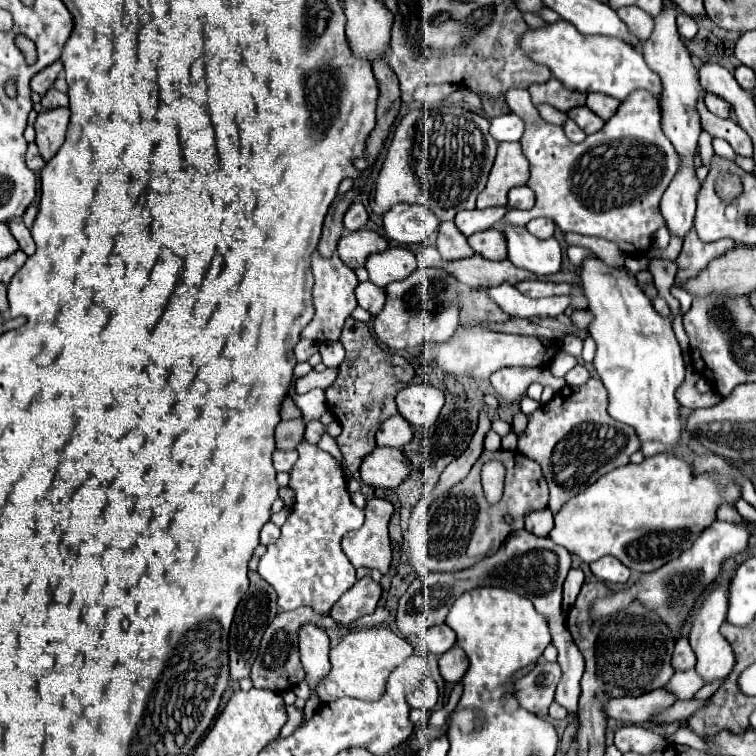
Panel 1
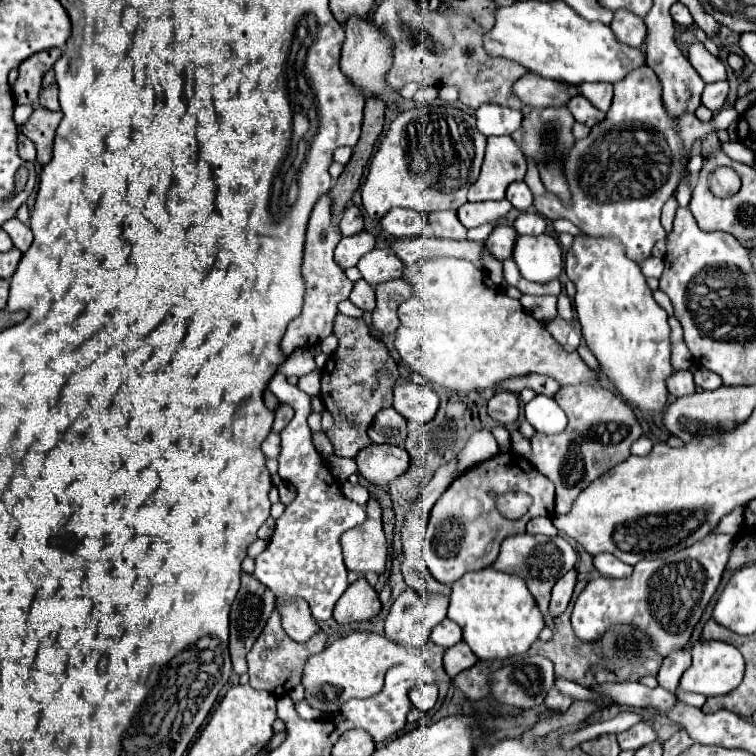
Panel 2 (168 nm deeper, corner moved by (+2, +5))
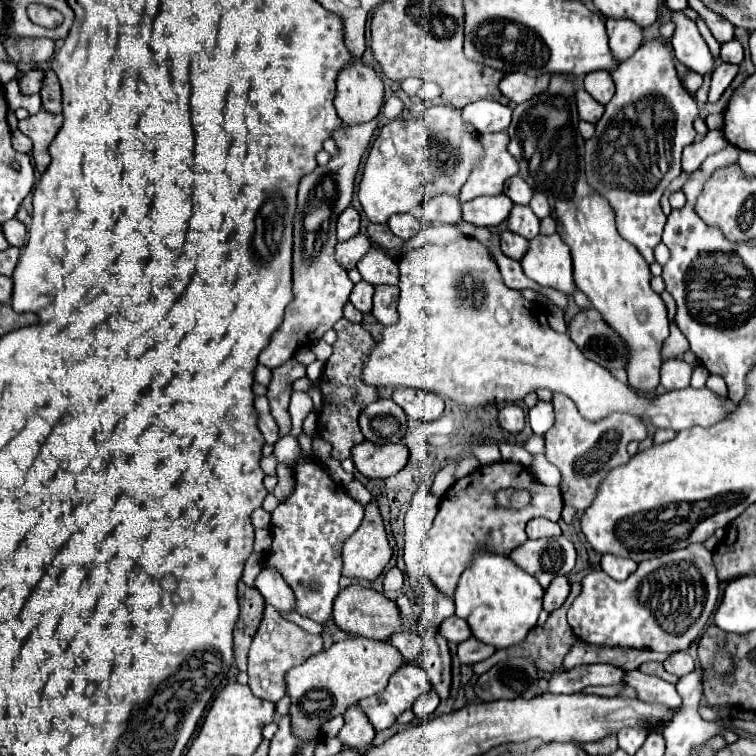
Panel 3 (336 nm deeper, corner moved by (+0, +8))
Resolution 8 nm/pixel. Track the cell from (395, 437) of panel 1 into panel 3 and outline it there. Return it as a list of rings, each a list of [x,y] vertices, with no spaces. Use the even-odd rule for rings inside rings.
[[[375,400],[361,412],[359,426],[369,442],[401,442],[407,416],[393,400]]]

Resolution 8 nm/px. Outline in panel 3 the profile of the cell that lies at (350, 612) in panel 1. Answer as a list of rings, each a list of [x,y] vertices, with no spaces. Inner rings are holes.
[[[347,586],[345,590],[339,592],[335,598],[335,608],[333,608],[333,620],[335,624],[353,636],[363,636],[379,642],[387,642],[393,634],[409,630],[409,620],[405,620],[397,608],[397,604],[383,594],[371,590],[371,588],[359,588],[359,586]]]

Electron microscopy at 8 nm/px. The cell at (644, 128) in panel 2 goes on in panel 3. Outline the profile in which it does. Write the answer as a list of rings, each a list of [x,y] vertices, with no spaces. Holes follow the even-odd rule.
[[[643,42],[629,60],[613,68],[611,78],[617,92],[605,106],[595,136],[585,142],[587,182],[613,206],[619,234],[653,264],[653,250],[661,242],[665,226],[659,198],[669,182],[681,174],[681,150],[697,136],[693,120],[699,110],[695,98],[685,92],[677,78],[673,56],[665,42]]]

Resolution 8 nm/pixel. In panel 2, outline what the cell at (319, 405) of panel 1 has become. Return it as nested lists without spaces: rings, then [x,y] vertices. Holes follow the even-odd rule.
[[[275,373],[267,389],[275,393],[281,403],[293,407],[293,421],[279,433],[279,477],[297,489],[297,497],[277,519],[269,545],[255,559],[253,575],[265,587],[269,587],[279,601],[305,599],[315,621],[325,621],[333,615],[337,599],[349,585],[339,537],[343,531],[353,529],[365,521],[365,509],[341,493],[341,485],[333,479],[323,457],[317,453],[311,441],[311,429],[307,425],[307,417],[311,415],[311,396],[297,385],[291,385],[283,373]]]

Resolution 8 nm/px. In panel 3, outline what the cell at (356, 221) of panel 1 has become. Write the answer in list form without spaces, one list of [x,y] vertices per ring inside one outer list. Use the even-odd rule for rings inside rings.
[[[349,206],[341,212],[337,220],[337,240],[345,242],[353,238],[357,232],[359,232],[359,212],[353,206]]]

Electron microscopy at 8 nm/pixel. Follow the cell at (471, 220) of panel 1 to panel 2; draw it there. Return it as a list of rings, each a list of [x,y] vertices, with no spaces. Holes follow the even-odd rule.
[[[503,199],[503,201],[465,203],[463,207],[457,209],[457,217],[459,217],[459,221],[461,221],[467,229],[473,229],[473,227],[479,227],[479,225],[483,225],[483,223],[497,221],[497,219],[505,217],[511,207],[513,207],[513,205],[507,203],[507,199]]]

